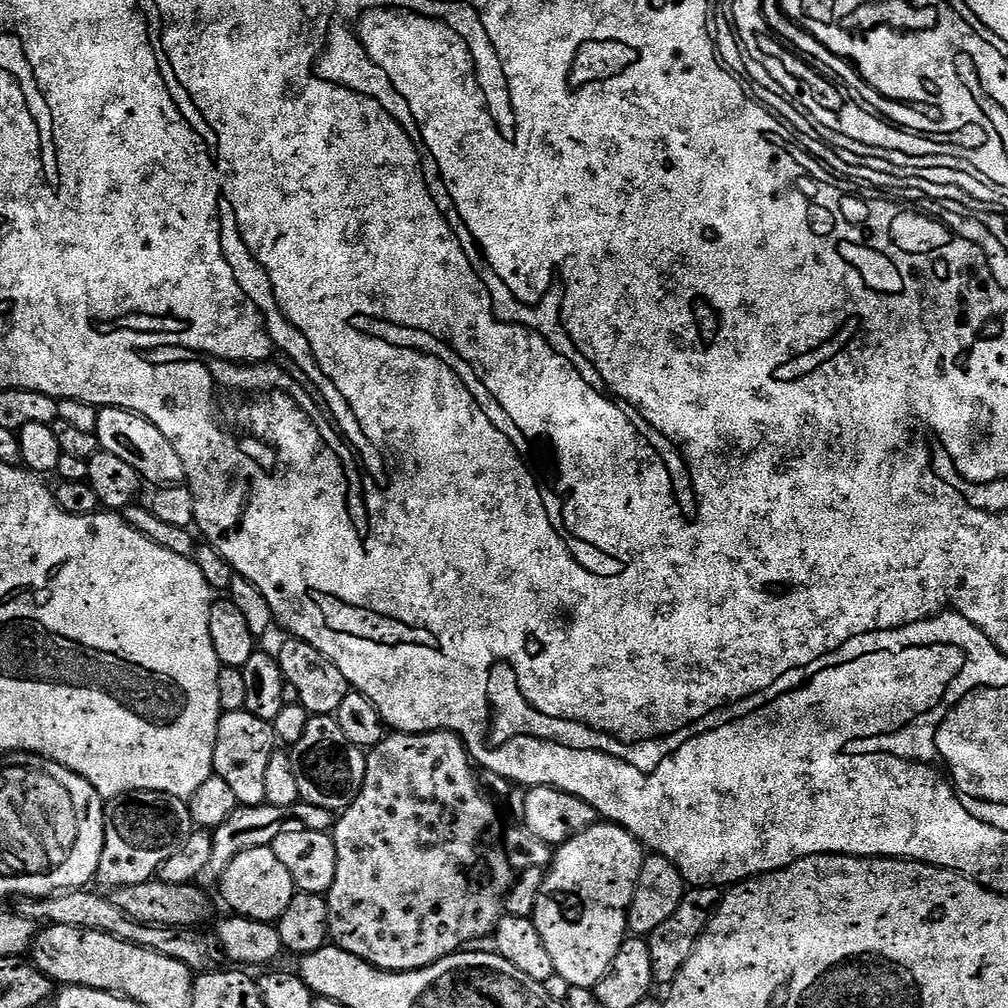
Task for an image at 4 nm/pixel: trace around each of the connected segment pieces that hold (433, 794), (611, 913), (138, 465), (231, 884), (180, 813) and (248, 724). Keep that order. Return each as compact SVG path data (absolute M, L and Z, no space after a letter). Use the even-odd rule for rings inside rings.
M392 732L385 735L378 746L371 748L367 757L366 778L362 782L362 790L351 806L339 813L331 833L338 854L338 870L334 870L334 886L330 886L326 893L330 910L328 935L335 947L362 958L381 972L413 972L438 962L444 956L461 951L465 946L471 945L468 944L471 940L480 940L483 936L491 937L500 917L505 915L506 897L514 883L514 871L507 859L500 858L496 864L495 854L484 841L484 835L496 824L497 805L486 795L468 749L453 732Z
M598 822L590 826L590 830L582 830L582 834L555 849L544 884L540 887L536 909L530 918L538 934L542 934L542 943L550 953L550 962L554 962L555 975L566 978L572 988L595 989L606 970L610 970L614 954L618 954L622 942L629 935L628 908L632 904L645 855L645 849L625 828L607 822Z
M100 408L97 414L96 437L101 449L118 458L123 458L134 470L138 470L141 481L152 486L167 486L178 484L184 480L182 458L178 458L178 450L170 446L170 438L137 412L125 408Z
M271 847L251 848L226 869L218 881L218 889L224 895L226 903L232 907L231 911L238 916L245 916L247 920L262 920L265 922L279 921L280 915L290 906L290 902L296 896L296 887L286 871L286 866L278 862Z
M123 792L121 796L107 801L104 805L102 858L98 862L96 871L96 880L98 884L101 884L99 887L108 888L104 890L115 890L153 879L166 862L166 858L171 858L176 853L178 846L182 846L182 842L186 842L186 838L193 830L194 825L190 818L188 805L176 796L161 792Z
M225 712L218 722L214 742L212 771L234 790L237 805L249 808L264 803L266 798L266 766L277 751L276 732L269 721L254 718L249 712Z

